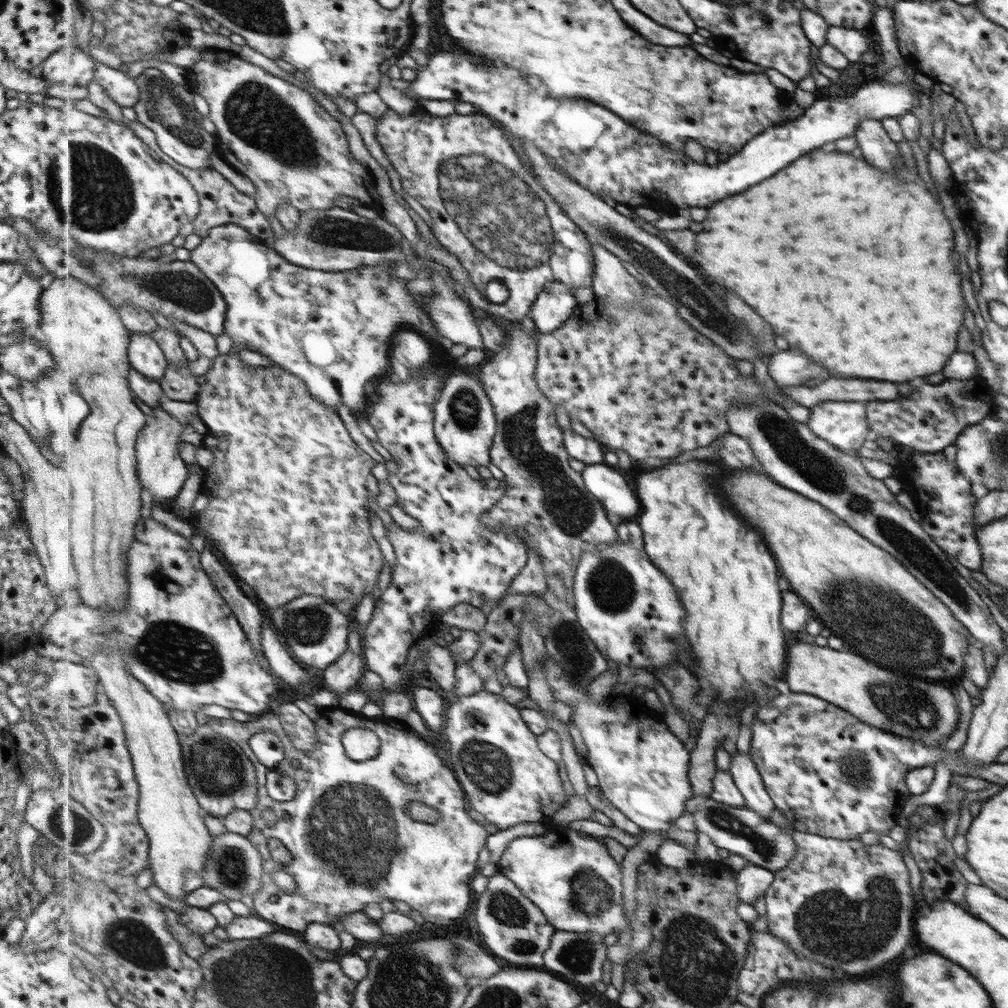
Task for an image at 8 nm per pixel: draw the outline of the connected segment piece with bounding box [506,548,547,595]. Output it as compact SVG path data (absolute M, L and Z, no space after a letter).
M527 549L527 566L517 574L511 588L506 595L523 593L525 595L541 594L547 589L545 572L541 561L535 550Z

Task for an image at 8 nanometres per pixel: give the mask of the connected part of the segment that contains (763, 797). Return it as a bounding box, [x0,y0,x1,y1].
[728,752,776,819]

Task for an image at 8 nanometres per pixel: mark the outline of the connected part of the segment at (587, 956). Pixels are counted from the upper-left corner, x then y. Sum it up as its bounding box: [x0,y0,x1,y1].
[544,930,607,986]

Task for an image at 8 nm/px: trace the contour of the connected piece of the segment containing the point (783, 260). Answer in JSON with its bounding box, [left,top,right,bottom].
[688,151,963,382]

